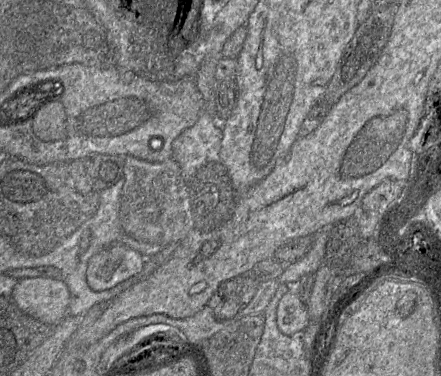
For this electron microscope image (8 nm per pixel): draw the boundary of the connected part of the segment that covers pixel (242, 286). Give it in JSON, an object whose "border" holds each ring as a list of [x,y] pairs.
{"border":[[[245,274],[222,283],[208,302],[218,320],[228,320],[245,308],[256,295],[260,282]]]}

